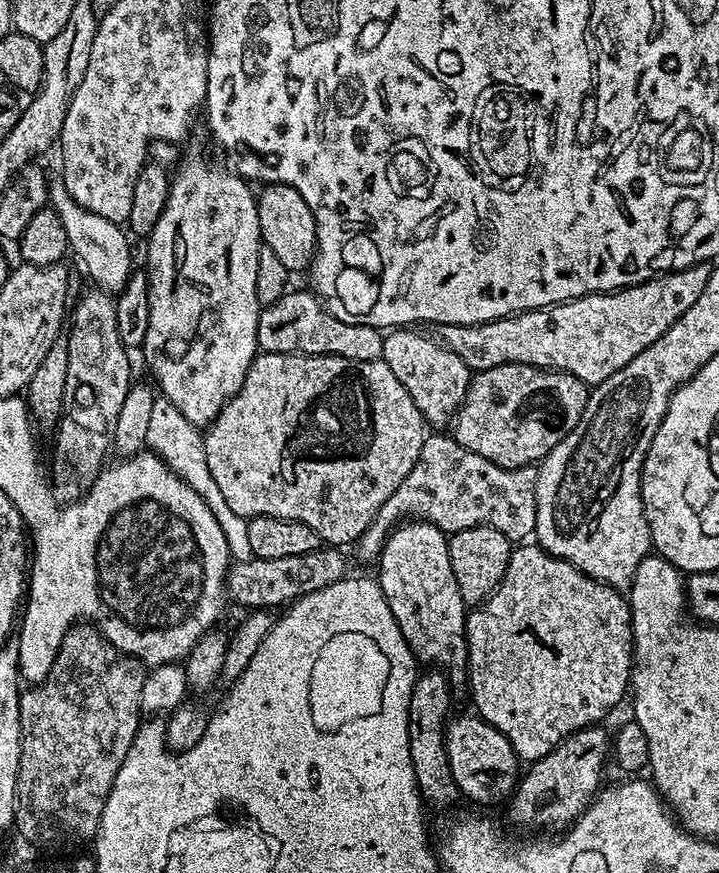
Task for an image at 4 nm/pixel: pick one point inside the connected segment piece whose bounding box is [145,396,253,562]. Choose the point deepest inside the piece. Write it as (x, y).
(181, 445)

